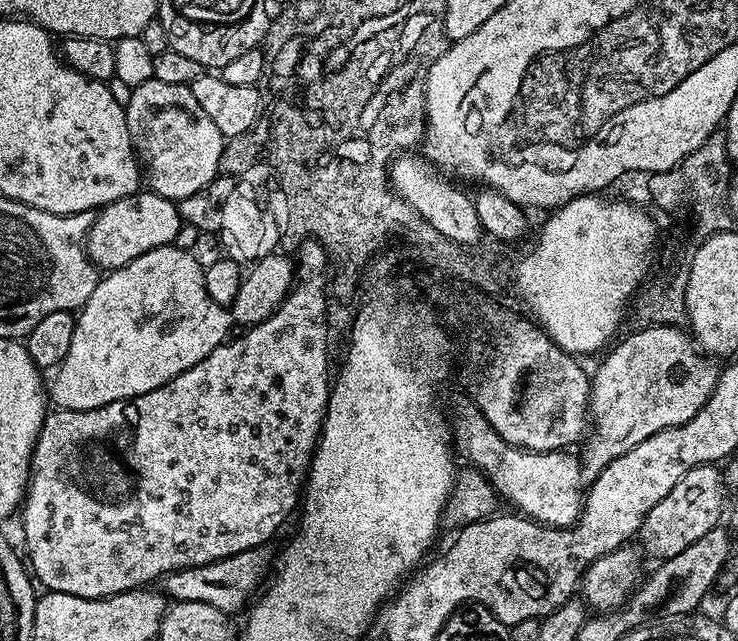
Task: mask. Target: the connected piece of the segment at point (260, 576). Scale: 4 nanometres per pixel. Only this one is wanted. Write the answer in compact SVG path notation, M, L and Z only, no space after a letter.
M264 546L251 548L242 554L222 558L218 562L168 572L159 581L159 591L172 602L177 600L182 602L206 602L206 606L214 606L214 610L222 610L226 614L240 611L240 613L243 613L249 607L253 597L261 591L262 585L269 575L270 556L268 560L268 550Z

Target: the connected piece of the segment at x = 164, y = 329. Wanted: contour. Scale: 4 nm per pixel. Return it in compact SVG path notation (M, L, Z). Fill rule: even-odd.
M169 246L166 248L155 248L130 262L126 266L115 269L111 274L97 283L94 294L79 309L76 316L76 325L74 326L74 338L70 338L70 350L66 358L55 369L56 377L50 380L50 400L57 409L67 410L69 412L81 412L82 410L94 410L106 406L110 402L119 400L130 400L133 396L141 396L150 390L158 390L158 386L168 384L177 376L202 362L207 358L218 345L225 343L229 339L228 331L232 328L232 320L228 317L229 309L223 304L214 302L210 294L206 294L206 282L204 281L204 268L188 252L183 252L180 246Z

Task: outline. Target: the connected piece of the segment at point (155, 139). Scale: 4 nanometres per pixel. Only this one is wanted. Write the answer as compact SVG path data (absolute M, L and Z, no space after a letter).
M155 78L142 82L132 89L132 97L126 107L128 129L132 139L132 151L142 169L142 180L151 191L168 200L179 202L194 190L202 190L220 172L220 159L226 143L226 137L210 122L206 110L198 106L191 87L187 84L171 84Z

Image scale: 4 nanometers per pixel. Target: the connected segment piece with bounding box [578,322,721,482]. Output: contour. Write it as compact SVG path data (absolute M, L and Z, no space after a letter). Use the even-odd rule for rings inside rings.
M668 322L630 333L622 340L621 344L613 343L607 349L608 357L597 366L596 373L593 371L590 376L590 431L582 444L584 453L578 456L583 479L588 482L598 478L598 474L611 460L626 454L626 450L634 450L638 442L646 442L646 438L658 434L658 430L677 428L690 422L690 418L694 418L694 414L706 406L720 377L721 365L713 357L701 352L687 331L679 332L671 328Z

